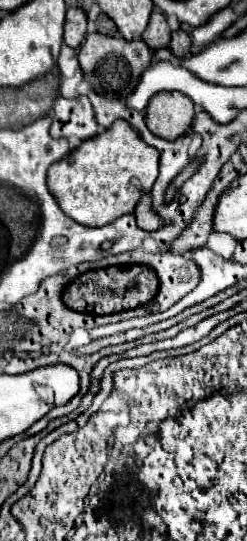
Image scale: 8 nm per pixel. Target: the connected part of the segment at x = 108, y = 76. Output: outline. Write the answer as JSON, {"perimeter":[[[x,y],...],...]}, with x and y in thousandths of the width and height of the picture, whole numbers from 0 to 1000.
{"perimeter":[[[385,57],[344,68],[344,79],[328,79],[312,105],[336,131],[336,146],[377,161],[385,172],[441,183],[506,183],[547,165],[579,128],[611,116],[619,94],[595,87],[579,72],[506,76],[506,72],[433,68]]]}

